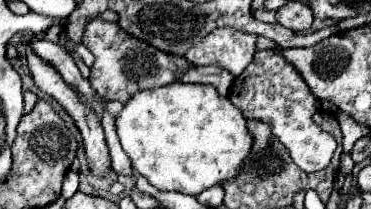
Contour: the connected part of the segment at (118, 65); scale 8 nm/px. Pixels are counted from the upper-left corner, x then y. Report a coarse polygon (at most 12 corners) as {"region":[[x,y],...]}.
{"region":[[92,20],[90,84],[104,100],[180,82],[184,56]]}

